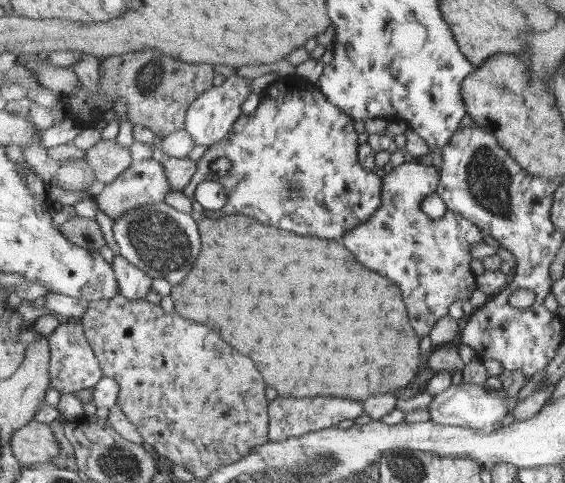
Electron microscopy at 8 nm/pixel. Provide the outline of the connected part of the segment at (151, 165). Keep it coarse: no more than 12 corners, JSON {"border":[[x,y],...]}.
{"border":[[164,163],[132,164],[99,187],[95,200],[115,222],[130,210],[164,202]]}

